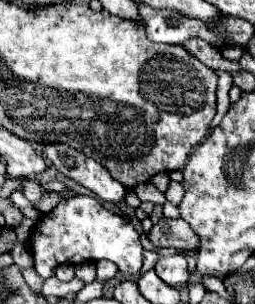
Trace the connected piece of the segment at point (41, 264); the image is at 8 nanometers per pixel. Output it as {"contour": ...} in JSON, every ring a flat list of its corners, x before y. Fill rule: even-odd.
{"contour":[[72,196,68,200,60,200,48,214,42,214,38,224,34,226,28,246,34,258,34,270,42,278,54,276,54,270,60,264,84,264,110,260,118,266,122,274,136,276,142,268,142,244,140,234,132,226,132,222,122,220,122,216,112,214,92,196]]}

